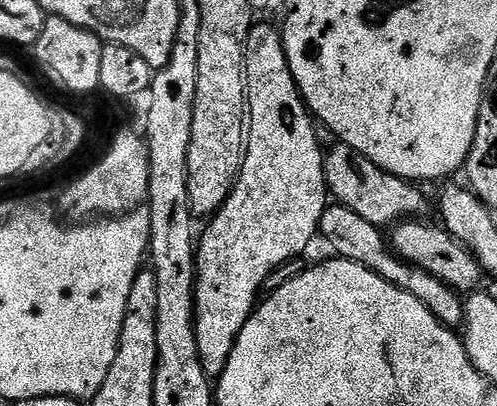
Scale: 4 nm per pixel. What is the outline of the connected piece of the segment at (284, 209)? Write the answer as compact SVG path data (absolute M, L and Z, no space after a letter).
M252 23L249 38L245 42L245 70L247 71L247 151L243 154L243 165L239 179L231 196L210 217L207 229L202 229L197 240L195 254L195 333L197 354L205 374L218 378L233 354L233 346L257 307L259 292L273 270L290 260L300 259L311 239L319 236L319 223L329 207L329 193L323 162L324 145L319 145L316 125L307 111L303 95L295 84L289 70L289 62L283 45L283 33L271 24Z

